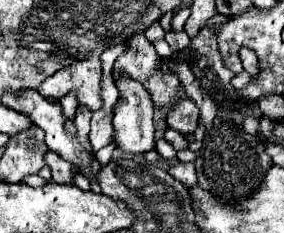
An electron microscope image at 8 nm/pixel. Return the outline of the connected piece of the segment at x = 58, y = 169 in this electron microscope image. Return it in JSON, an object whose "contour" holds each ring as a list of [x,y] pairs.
{"contour":[[[47,152],[45,154],[45,164],[51,168],[53,172],[53,180],[57,184],[71,184],[73,178],[75,178],[75,168],[73,164],[69,164],[67,160],[61,160],[55,152]]]}

